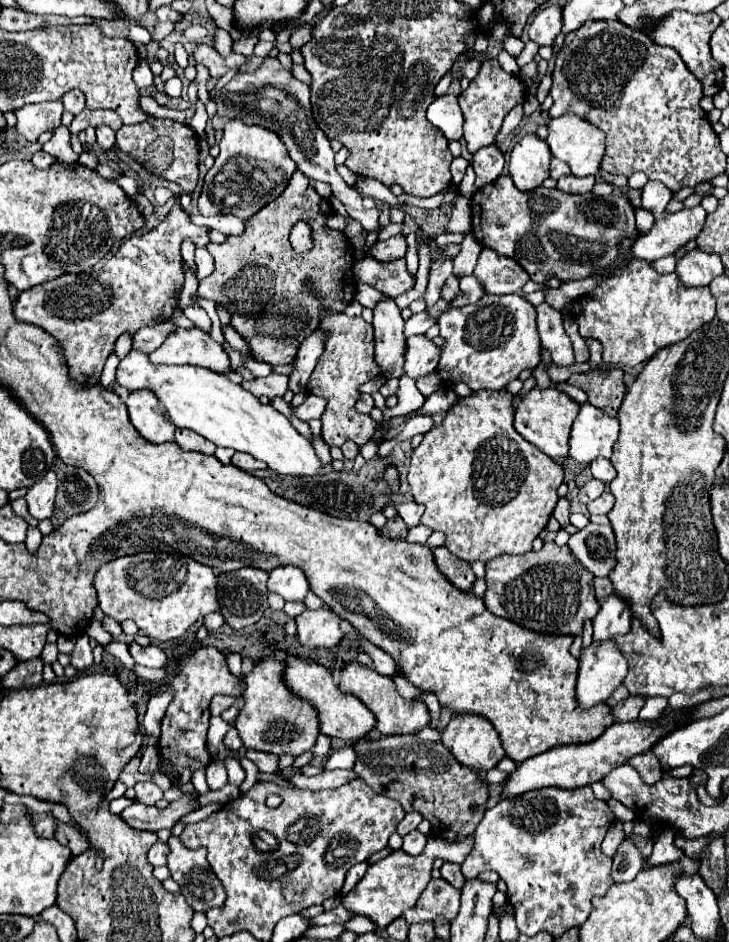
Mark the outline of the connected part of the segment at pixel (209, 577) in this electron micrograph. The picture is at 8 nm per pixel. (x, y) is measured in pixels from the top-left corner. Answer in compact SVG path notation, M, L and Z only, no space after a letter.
M154 552L124 556L104 564L96 572L94 586L106 616L116 622L134 620L146 636L158 642L180 638L196 620L218 612L218 574L186 556L176 558Z

